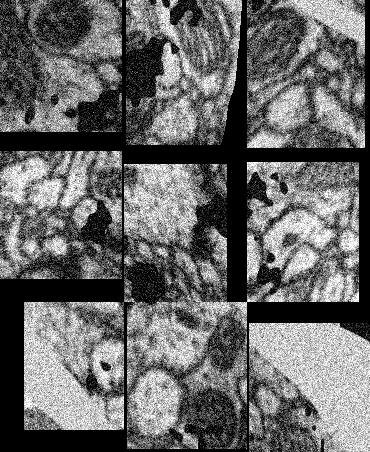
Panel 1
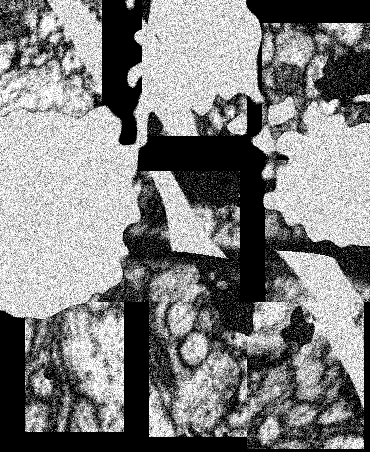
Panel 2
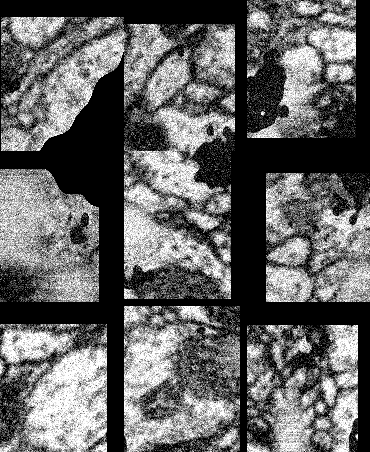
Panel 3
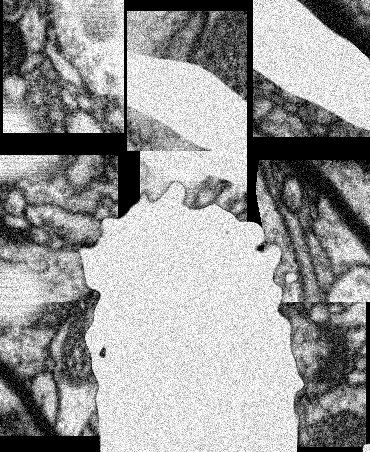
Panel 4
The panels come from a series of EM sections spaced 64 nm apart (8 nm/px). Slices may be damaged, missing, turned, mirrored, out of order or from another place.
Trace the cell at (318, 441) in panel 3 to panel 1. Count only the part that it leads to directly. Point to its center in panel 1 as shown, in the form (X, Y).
(186, 262)

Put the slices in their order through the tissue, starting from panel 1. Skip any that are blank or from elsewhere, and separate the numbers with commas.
1, 2, 4, 3

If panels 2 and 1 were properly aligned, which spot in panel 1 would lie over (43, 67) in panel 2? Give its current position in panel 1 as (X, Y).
(147, 235)

